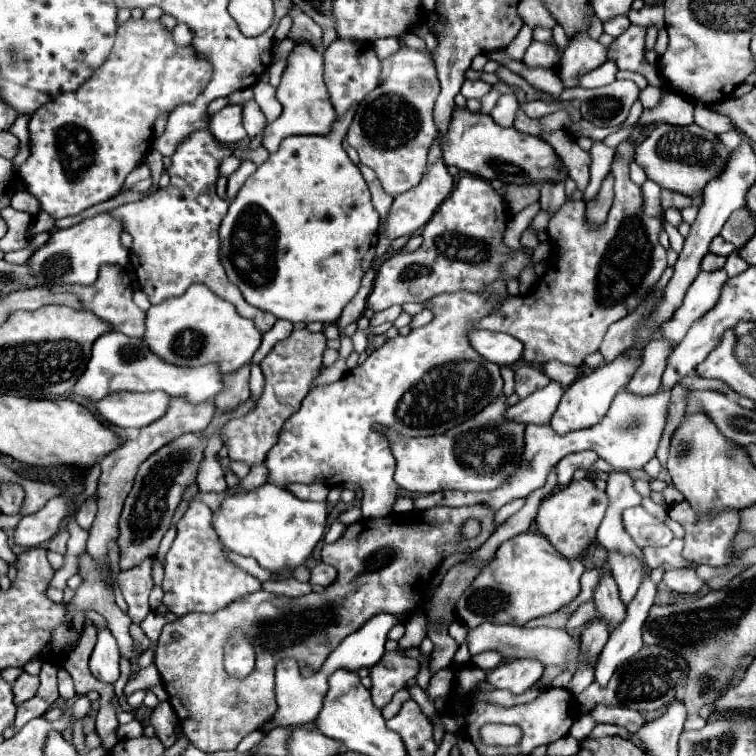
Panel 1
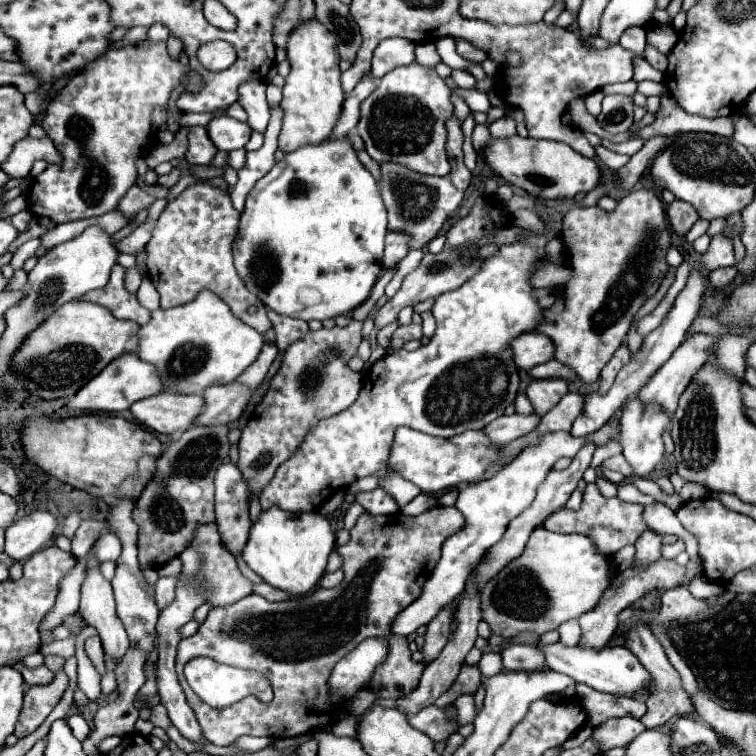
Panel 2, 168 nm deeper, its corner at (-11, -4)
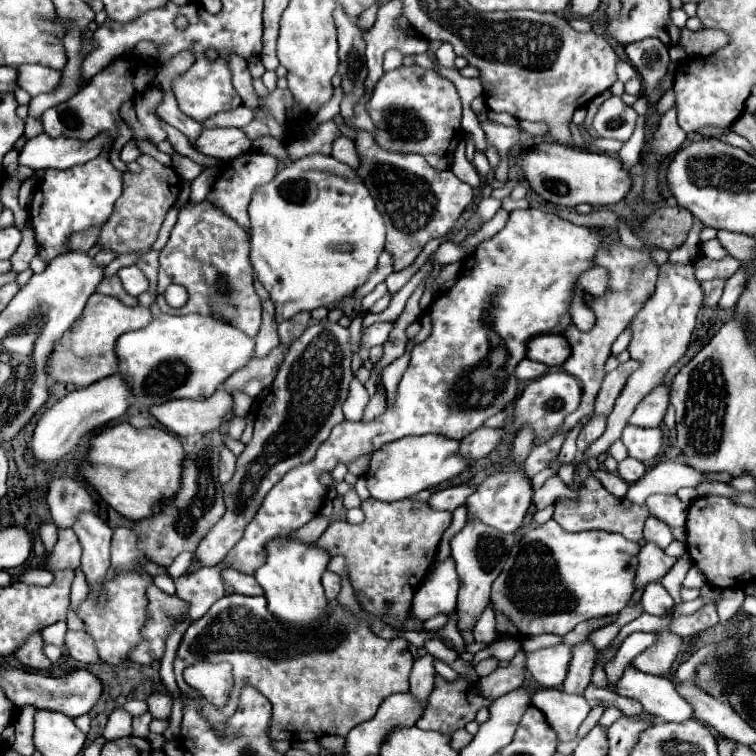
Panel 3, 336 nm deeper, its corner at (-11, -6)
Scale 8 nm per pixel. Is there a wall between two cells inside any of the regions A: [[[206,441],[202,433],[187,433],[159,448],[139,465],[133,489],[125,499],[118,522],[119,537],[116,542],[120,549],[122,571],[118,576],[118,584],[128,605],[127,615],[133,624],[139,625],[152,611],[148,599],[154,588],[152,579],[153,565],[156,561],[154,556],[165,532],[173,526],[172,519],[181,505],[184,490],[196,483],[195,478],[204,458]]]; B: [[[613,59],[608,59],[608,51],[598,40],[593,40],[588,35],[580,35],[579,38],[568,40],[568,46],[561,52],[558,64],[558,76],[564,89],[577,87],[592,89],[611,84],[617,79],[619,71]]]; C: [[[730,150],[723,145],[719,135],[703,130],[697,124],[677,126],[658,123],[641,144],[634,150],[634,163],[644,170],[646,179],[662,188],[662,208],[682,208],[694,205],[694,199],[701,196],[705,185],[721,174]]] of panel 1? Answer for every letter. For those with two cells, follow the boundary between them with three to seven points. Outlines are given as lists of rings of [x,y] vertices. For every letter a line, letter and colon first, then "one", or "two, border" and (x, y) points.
A: two, border (153, 557), (149, 556), (130, 569), (122, 571)
B: two, border (607, 58), (598, 67), (585, 73), (579, 80), (579, 86)
C: two, border (662, 189), (666, 188), (687, 194), (693, 199)

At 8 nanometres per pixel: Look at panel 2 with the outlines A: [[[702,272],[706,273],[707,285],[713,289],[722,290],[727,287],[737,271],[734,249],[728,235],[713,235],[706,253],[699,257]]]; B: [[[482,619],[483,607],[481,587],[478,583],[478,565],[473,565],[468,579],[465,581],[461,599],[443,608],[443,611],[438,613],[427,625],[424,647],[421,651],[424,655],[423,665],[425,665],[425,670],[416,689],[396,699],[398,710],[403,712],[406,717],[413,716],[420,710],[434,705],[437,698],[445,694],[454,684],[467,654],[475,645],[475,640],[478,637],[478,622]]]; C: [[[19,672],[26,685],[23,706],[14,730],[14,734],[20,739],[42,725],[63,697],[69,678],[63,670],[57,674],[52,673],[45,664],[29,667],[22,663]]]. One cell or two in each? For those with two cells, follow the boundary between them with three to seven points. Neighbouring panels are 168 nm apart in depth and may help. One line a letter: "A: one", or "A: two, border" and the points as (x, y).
A: two, border (734, 266), (718, 267), (706, 273)
B: two, border (455, 603), (452, 609), (447, 642), (440, 653), (425, 665)
C: two, border (55, 674), (53, 680), (46, 684), (32, 685), (26, 688)

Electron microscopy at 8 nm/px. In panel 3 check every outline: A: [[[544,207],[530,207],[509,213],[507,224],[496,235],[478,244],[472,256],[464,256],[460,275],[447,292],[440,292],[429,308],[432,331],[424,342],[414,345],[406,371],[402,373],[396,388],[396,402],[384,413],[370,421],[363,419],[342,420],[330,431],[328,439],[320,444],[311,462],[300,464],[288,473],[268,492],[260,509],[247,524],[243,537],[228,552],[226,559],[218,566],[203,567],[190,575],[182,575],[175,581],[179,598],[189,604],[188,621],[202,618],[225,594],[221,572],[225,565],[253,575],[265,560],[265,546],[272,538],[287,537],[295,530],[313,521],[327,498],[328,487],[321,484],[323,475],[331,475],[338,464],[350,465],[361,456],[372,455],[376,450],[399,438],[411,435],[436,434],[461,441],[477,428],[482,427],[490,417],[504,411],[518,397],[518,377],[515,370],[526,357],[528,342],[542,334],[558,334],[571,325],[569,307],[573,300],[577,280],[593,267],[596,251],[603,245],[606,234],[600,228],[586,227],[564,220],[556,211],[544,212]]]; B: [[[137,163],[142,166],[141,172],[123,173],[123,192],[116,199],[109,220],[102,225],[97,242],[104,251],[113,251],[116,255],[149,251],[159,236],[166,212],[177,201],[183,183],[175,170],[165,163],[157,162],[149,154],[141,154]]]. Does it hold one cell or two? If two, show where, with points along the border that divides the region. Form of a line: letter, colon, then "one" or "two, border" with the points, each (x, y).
A: one
B: one

